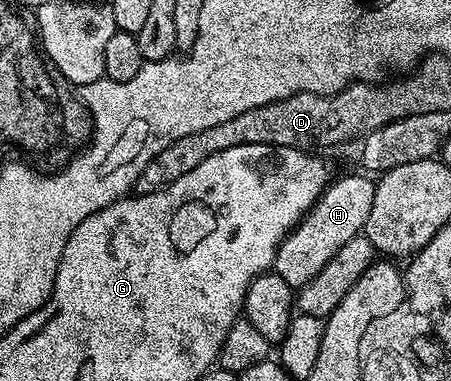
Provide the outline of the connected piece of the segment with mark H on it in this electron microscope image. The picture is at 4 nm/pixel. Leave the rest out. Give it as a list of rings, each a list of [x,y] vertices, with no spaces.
[[[370,176],[339,177],[328,184],[323,194],[313,203],[311,210],[303,216],[294,229],[287,234],[287,238],[279,245],[275,256],[273,271],[289,283],[292,291],[298,291],[314,279],[321,272],[321,267],[349,243],[349,239],[363,233],[365,223],[369,219],[369,210],[373,207],[375,181]]]

